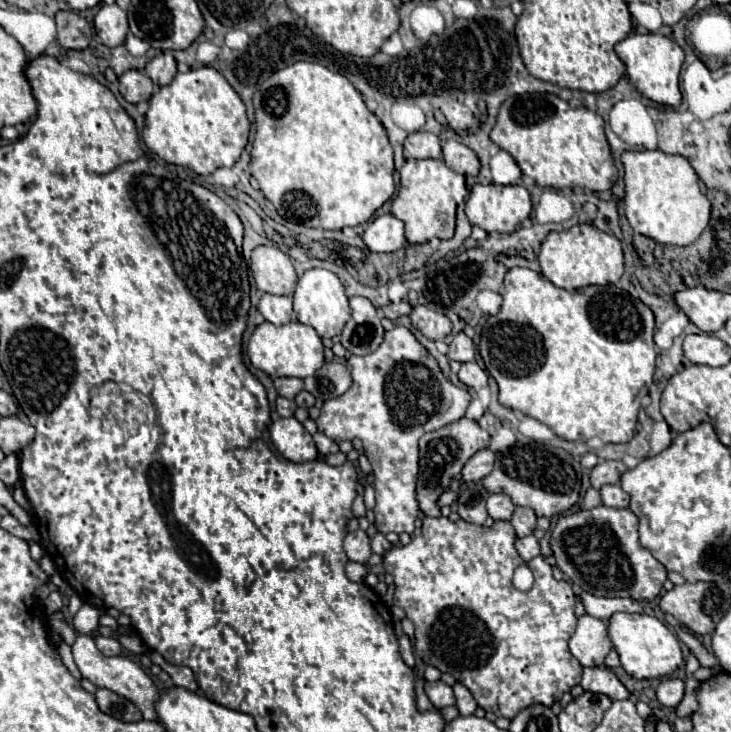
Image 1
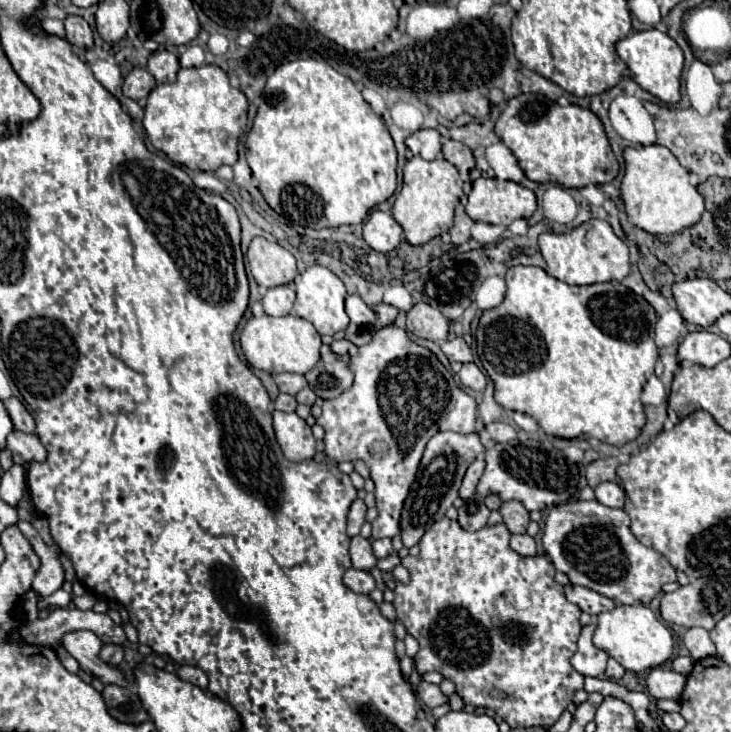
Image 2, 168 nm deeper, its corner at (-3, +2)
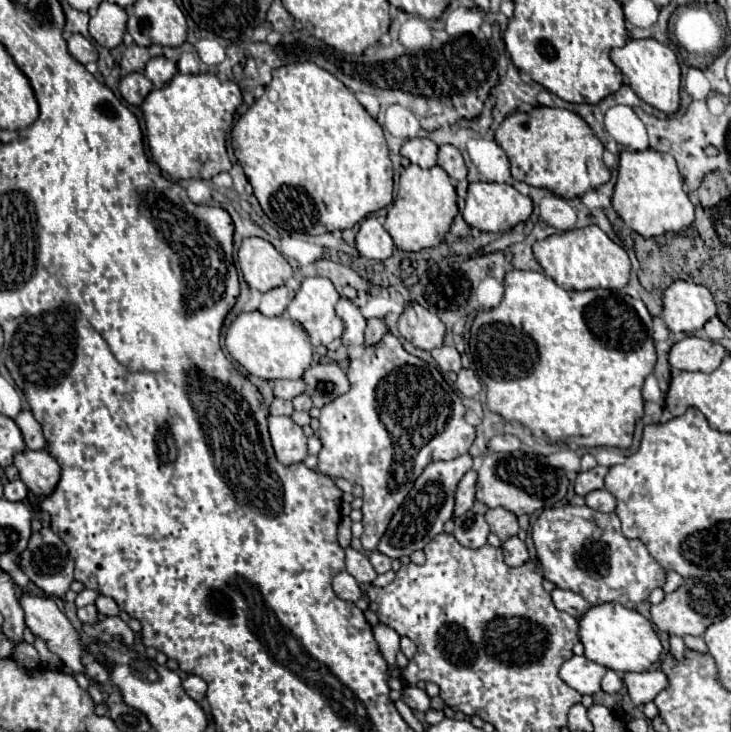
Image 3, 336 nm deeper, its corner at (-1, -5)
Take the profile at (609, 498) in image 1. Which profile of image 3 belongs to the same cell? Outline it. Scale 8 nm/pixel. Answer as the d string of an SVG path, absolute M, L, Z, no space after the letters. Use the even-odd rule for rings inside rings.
M599 489L599 491L591 491L589 495L585 495L587 507L601 511L601 513L611 513L615 509L615 497L607 491L607 489Z

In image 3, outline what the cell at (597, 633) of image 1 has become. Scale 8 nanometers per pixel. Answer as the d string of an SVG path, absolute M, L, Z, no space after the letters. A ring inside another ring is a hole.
M573 655L561 665L561 679L581 695L593 695L601 689L605 671L607 669L603 665L589 661L585 655Z

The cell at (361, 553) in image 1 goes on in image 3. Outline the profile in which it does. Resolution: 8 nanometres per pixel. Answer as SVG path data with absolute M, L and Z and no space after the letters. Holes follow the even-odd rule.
M347 547L345 553L347 553L347 559L345 559L347 573L353 575L359 581L359 585L369 585L377 577L377 573L375 573L373 565L369 563L367 555L361 551L355 551L353 547Z

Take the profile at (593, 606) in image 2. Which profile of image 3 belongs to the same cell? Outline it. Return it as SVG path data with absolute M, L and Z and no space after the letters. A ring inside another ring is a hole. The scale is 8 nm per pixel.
M555 589L555 591L551 593L551 597L553 597L553 603L555 603L557 609L561 609L561 611L573 615L575 619L583 617L583 613L587 613L587 609L591 607L583 597L579 597L579 595L573 593L573 591Z

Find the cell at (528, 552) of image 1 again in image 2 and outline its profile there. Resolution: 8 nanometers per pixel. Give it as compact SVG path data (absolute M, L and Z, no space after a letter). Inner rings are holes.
M529 534L511 536L511 548L521 556L535 556L535 540Z

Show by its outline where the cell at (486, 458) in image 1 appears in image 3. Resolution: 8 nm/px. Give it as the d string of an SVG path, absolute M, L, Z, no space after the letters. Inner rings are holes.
M467 471L459 481L455 493L455 515L463 515L475 503L475 485L477 485L477 471Z

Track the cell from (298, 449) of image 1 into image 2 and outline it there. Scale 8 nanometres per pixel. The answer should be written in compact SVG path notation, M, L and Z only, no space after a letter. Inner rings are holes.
M273 412L273 428L277 442L285 454L287 460L301 462L307 458L313 458L315 454L315 438L311 434L311 428L303 418L299 418L295 412Z

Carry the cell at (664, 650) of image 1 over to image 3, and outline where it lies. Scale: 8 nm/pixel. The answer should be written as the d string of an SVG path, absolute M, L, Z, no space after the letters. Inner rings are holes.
M605 603L591 607L579 619L579 637L585 647L585 657L589 661L605 665L607 669L613 669L617 673L647 671L651 665L655 665L661 659L661 651L663 651L663 645L657 633L653 631L651 621L645 619L641 613L627 609L619 603Z

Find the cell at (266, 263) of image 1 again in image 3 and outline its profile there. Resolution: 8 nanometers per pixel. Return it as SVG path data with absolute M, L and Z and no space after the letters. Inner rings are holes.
M243 239L237 257L247 285L261 293L281 287L293 277L293 269L287 259L265 239Z

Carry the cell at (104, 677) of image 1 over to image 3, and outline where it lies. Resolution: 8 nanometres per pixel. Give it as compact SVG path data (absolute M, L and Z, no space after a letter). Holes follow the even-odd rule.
M23 595L21 607L33 635L39 635L47 643L49 651L59 655L73 673L85 673L81 661L81 653L85 649L81 643L81 635L59 611L53 599Z

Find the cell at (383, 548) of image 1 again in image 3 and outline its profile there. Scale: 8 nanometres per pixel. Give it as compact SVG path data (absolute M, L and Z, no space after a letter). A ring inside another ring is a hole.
M373 551L369 559L371 559L371 565L375 567L375 571L377 571L377 573L385 573L385 571L389 571L389 569L391 569L391 559L389 559L387 555L379 553L379 551Z

